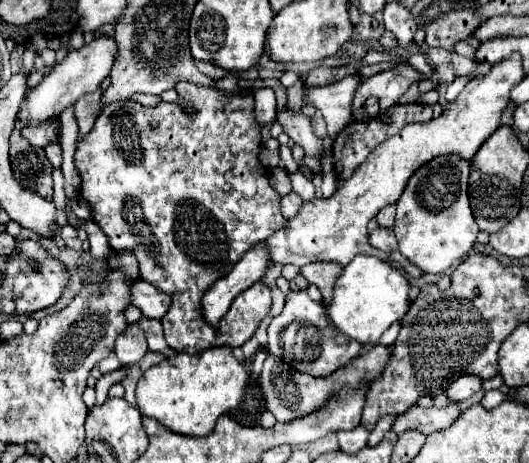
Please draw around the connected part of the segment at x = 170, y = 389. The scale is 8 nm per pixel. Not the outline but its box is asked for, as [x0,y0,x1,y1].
[136,345,248,437]

